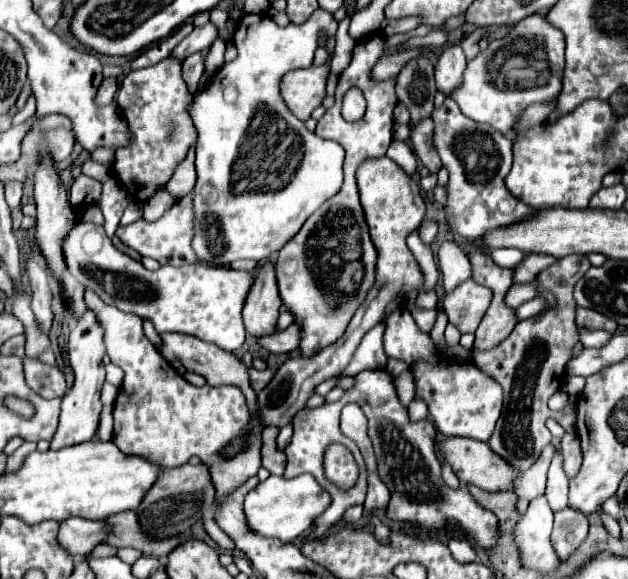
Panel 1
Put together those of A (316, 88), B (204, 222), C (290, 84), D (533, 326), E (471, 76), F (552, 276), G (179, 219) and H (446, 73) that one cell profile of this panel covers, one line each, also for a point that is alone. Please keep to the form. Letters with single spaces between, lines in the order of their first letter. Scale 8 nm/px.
A C
B
D F
E
G
H

